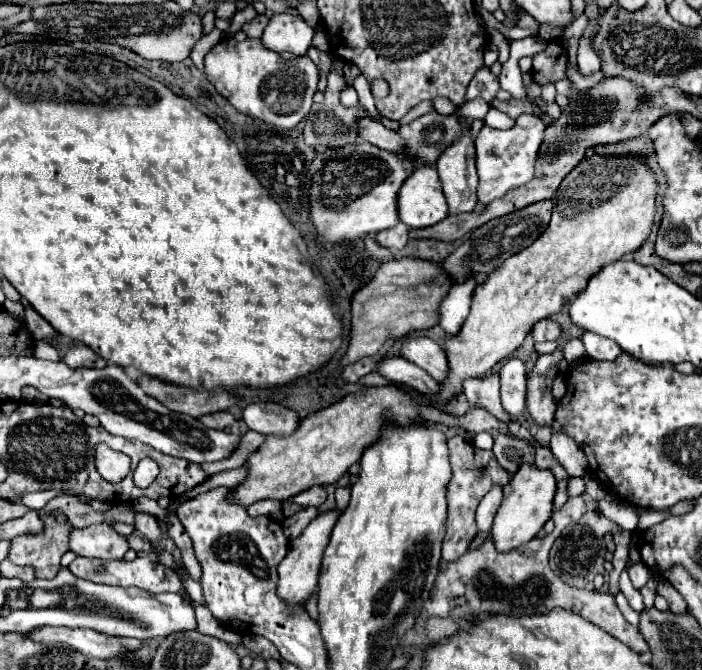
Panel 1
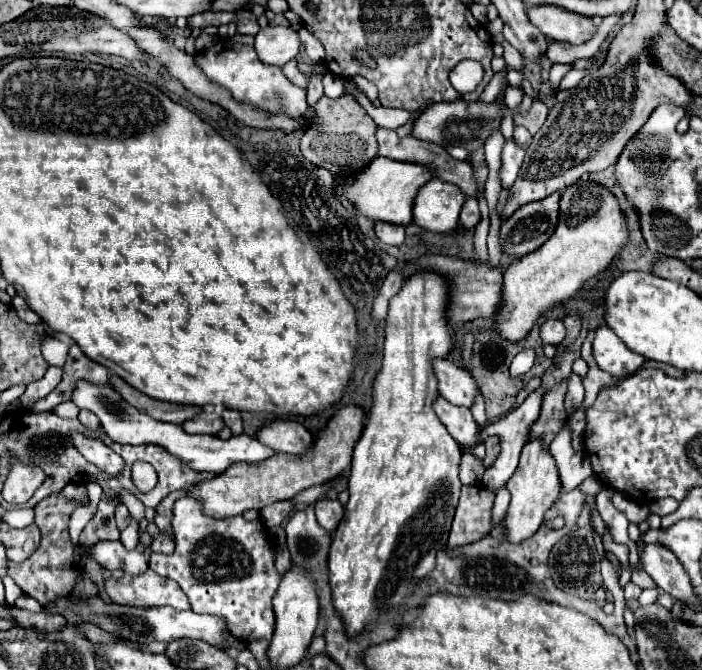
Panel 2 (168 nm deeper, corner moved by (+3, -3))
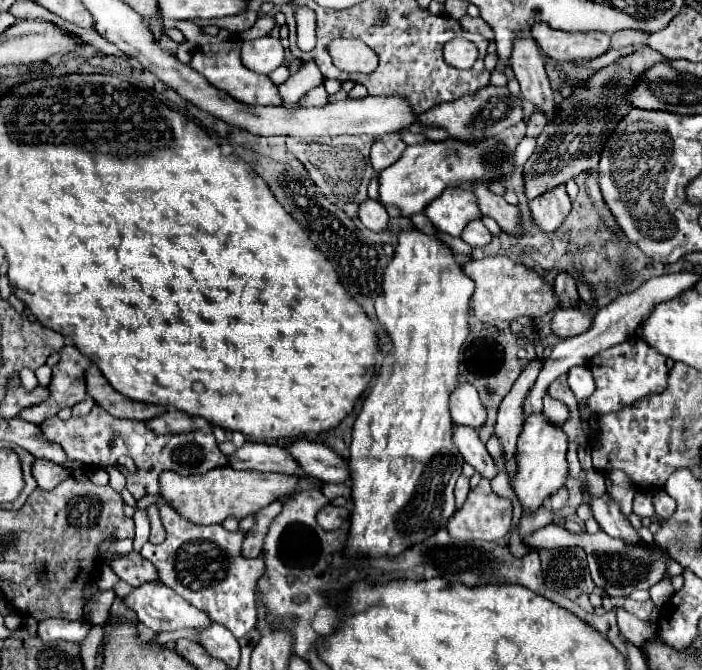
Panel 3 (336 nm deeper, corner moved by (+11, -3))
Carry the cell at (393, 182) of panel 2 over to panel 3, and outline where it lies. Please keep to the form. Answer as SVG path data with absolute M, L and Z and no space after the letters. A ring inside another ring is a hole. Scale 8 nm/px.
M525 121L511 125L501 135L485 143L479 143L477 147L469 147L453 139L443 143L427 141L421 145L411 145L397 163L377 173L379 203L383 203L385 207L393 205L401 211L403 217L411 217L415 213L421 213L427 207L427 203L431 203L437 195L441 195L441 189L449 185L467 185L475 183L477 179L499 179L501 175L511 175L513 149L523 137L525 137Z

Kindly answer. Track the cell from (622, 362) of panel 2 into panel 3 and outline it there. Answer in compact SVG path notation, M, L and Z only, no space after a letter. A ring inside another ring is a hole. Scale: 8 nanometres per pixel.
M633 337L625 343L619 343L615 347L603 349L599 355L595 355L589 361L589 369L595 379L595 391L593 395L583 403L593 413L609 413L619 411L621 407L635 403L637 399L643 399L651 393L659 393L667 385L667 367L665 357L657 351L653 351L643 339Z

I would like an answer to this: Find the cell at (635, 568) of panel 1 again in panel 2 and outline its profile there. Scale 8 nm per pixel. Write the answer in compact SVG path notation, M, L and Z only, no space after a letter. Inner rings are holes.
M627 583L625 587L623 587L623 591L625 591L625 601L627 601L627 607L631 609L631 611L635 611L637 607L639 607L639 595L641 595L641 589L635 585L635 583Z

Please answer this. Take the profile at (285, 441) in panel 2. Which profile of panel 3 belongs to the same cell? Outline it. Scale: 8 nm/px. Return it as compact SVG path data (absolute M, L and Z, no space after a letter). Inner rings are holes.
M297 439L285 447L289 455L301 465L309 477L317 477L325 483L349 481L347 463L323 443L313 443L307 439Z

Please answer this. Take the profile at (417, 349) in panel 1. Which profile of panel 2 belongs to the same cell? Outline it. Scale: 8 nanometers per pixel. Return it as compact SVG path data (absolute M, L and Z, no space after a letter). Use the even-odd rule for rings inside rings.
M435 359L433 369L439 379L439 393L449 403L469 409L479 393L479 387L477 387L475 379L471 377L471 373L457 367L449 359Z

